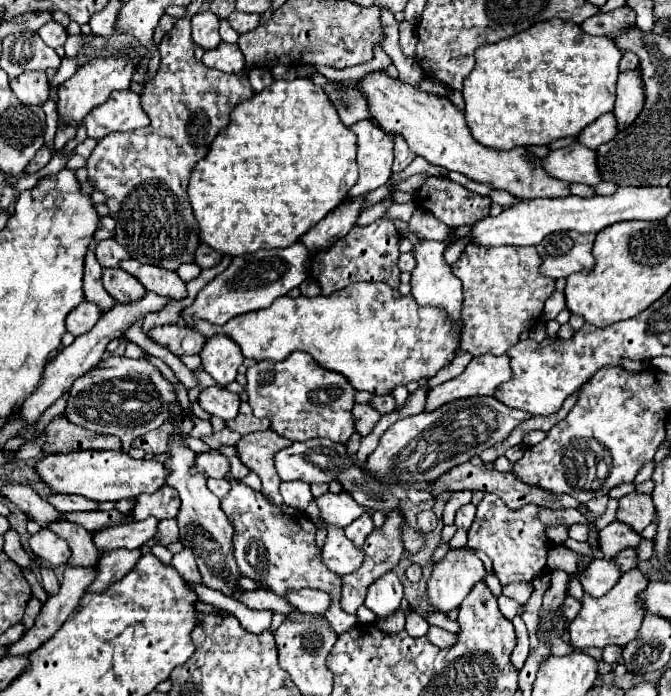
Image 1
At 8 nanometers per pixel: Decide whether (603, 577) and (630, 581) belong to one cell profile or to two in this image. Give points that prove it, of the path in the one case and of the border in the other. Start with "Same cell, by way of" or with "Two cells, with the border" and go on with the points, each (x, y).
Two cells, with the border (584, 595), (592, 596), (594, 599), (601, 599), (601, 596), (604, 596), (616, 584), (616, 581), (619, 580), (622, 573)

